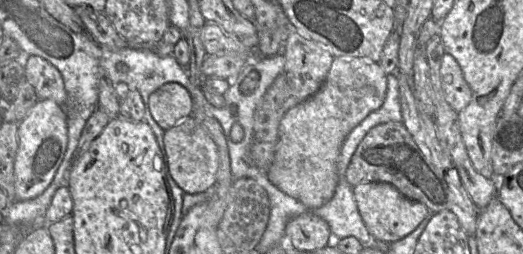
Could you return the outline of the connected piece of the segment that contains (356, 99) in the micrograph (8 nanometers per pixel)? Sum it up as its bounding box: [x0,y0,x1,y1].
[267,57,387,210]

